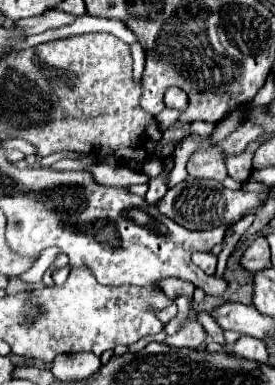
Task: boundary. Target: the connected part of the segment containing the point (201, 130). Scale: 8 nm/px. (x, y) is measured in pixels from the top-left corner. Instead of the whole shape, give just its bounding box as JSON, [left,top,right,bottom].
[186,121,216,136]

